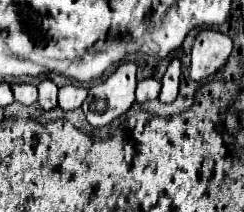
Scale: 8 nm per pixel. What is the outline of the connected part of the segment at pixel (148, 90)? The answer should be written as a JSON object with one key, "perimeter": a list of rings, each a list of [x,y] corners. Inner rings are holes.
{"perimeter":[[[142,79],[138,81],[136,87],[136,101],[144,103],[144,101],[158,99],[158,93],[160,93],[160,83],[156,79]]]}

